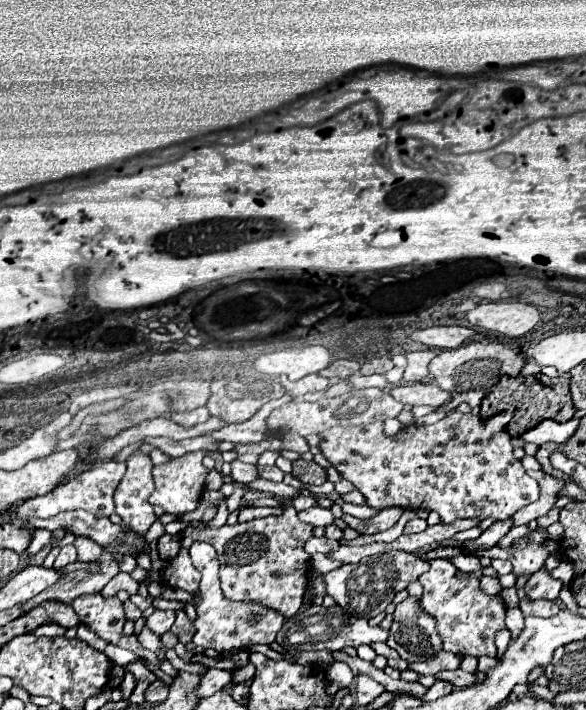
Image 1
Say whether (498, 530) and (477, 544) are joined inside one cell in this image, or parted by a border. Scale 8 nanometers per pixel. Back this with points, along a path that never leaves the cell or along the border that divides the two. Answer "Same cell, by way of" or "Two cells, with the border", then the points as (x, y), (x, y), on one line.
Same cell, by way of (488, 539)

